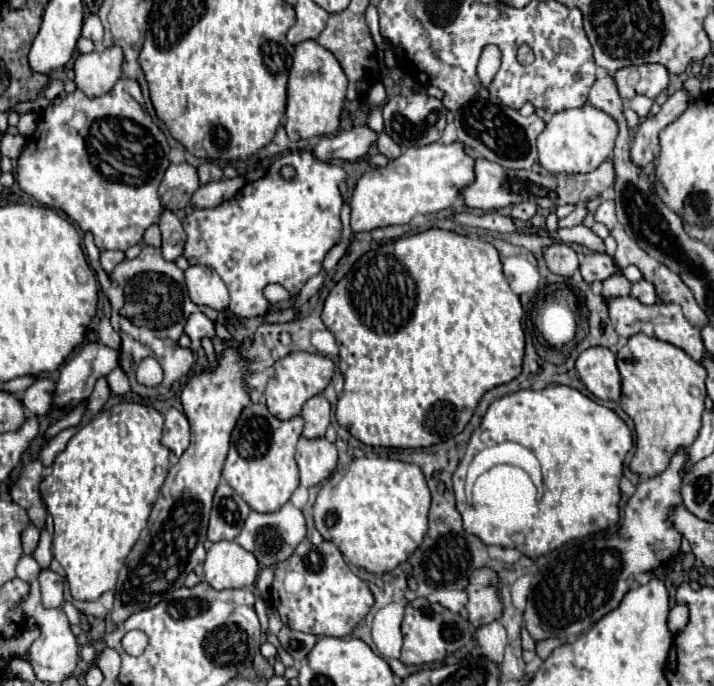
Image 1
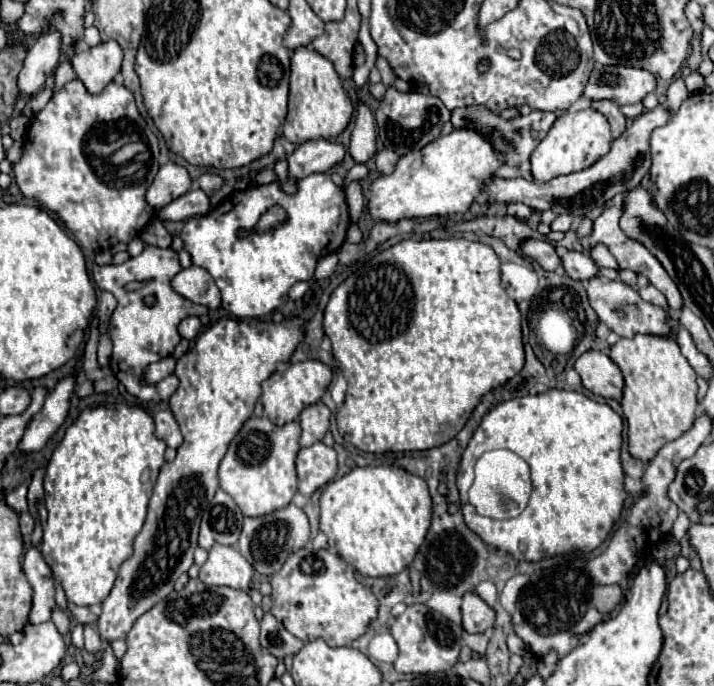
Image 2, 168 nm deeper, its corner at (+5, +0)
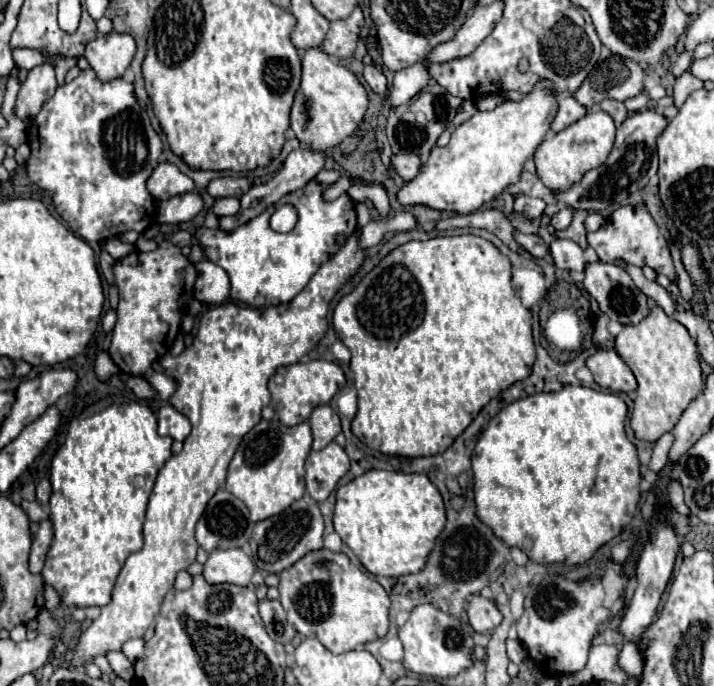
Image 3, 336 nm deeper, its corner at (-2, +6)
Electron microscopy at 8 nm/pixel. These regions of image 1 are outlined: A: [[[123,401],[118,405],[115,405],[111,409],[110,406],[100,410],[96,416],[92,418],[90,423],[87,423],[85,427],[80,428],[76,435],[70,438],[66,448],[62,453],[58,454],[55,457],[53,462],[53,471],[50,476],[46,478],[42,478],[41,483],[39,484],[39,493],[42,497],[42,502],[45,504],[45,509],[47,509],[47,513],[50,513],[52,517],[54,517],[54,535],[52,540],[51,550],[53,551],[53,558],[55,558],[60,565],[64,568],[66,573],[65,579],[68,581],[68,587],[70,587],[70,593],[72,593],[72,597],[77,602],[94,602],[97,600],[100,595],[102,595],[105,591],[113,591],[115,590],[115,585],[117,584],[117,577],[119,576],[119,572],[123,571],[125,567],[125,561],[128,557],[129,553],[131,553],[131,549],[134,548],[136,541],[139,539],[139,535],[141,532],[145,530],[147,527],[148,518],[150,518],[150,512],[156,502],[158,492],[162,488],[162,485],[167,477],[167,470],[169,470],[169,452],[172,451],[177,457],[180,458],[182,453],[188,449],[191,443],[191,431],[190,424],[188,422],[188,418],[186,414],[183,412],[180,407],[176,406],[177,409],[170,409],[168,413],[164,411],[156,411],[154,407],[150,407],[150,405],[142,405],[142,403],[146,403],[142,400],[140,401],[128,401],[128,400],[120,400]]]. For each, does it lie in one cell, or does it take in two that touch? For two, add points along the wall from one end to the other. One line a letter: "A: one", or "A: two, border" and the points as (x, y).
A: two, border (163, 413), (160, 442), (169, 451)

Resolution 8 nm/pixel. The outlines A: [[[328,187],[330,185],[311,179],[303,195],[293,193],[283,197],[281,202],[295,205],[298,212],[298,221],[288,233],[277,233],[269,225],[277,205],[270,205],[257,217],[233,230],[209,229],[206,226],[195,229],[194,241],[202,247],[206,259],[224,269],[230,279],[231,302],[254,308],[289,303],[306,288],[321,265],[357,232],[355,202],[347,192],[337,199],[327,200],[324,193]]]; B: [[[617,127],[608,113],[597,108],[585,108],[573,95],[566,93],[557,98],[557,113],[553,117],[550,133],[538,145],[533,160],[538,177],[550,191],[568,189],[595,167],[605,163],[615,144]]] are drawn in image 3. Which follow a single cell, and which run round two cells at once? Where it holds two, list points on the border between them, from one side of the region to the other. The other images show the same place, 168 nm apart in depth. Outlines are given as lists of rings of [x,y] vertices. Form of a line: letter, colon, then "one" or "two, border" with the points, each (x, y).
A: one
B: two, border (588, 109), (581, 117), (558, 132), (550, 133)

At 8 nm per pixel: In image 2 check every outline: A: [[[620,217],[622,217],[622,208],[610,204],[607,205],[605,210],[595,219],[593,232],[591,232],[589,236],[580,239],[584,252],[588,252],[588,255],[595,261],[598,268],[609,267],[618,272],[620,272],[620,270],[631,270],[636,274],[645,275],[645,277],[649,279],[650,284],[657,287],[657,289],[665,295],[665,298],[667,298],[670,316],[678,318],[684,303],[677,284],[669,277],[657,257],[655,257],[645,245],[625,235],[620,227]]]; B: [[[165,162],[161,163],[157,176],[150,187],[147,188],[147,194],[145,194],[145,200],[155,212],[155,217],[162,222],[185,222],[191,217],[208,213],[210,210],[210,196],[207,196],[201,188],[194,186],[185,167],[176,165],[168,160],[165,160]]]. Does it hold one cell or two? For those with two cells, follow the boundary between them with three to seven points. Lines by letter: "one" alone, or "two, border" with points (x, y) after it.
A: two, border (588, 252), (595, 244), (602, 243), (618, 262), (620, 269)
B: two, border (194, 186), (165, 204), (155, 213)

